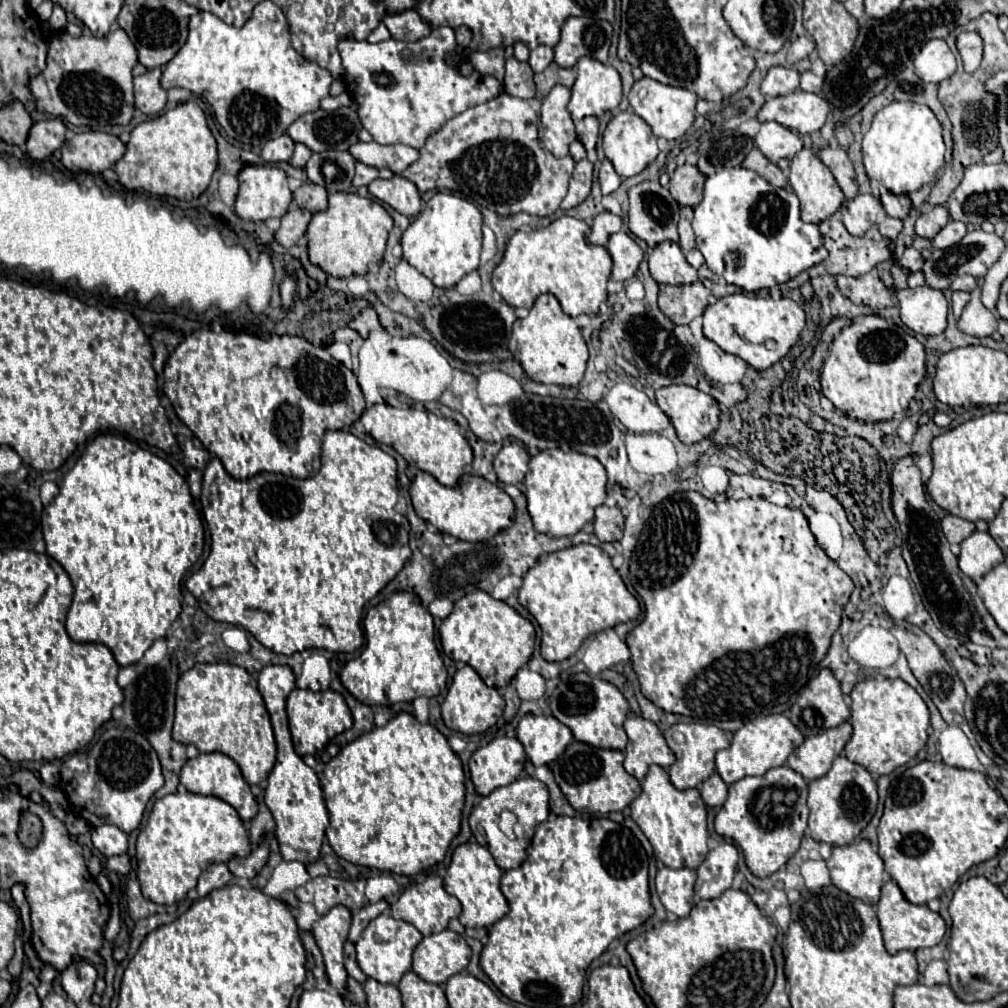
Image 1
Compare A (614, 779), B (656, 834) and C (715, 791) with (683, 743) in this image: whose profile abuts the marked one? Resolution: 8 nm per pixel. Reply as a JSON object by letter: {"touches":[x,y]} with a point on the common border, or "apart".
{"A":"apart","B":{"touches":[677,787]},"C":{"touches":[706,778]}}

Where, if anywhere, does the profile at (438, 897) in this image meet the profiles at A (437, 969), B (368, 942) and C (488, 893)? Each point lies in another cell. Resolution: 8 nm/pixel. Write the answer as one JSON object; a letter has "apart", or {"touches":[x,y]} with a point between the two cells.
{"A":{"touches":[436,932]},"B":{"touches":[406,921]},"C":{"touches":[452,895]}}

